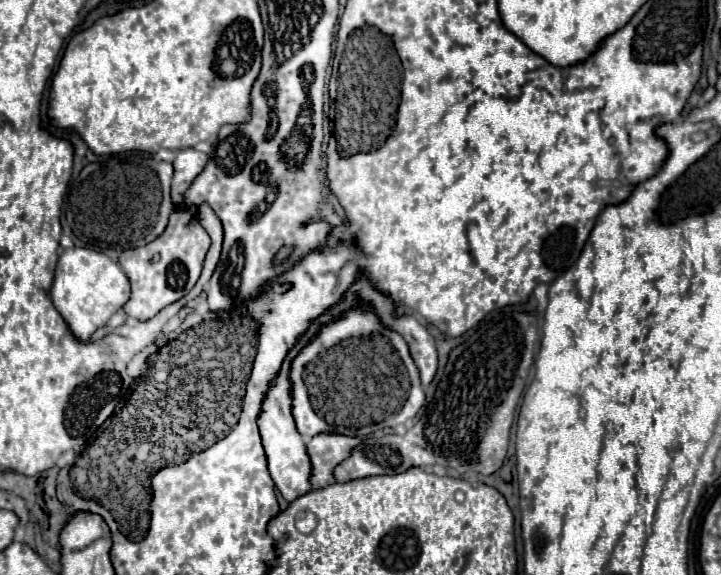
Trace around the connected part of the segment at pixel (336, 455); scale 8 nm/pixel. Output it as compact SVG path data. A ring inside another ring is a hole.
M318 434L308 442L310 460L314 464L312 484L326 488L334 484L334 468L348 458L351 451L362 442L361 436L349 437L340 434Z

